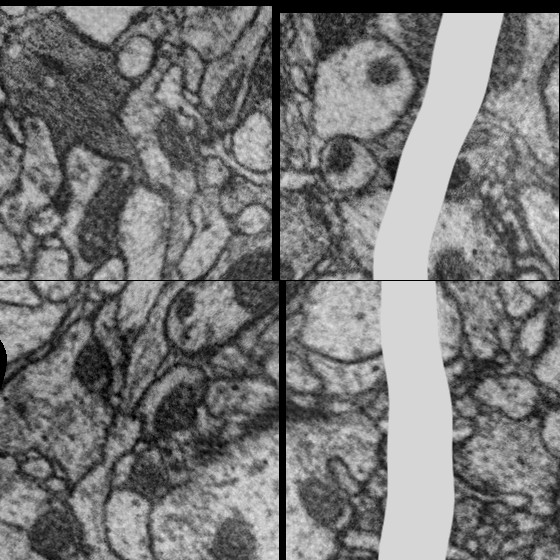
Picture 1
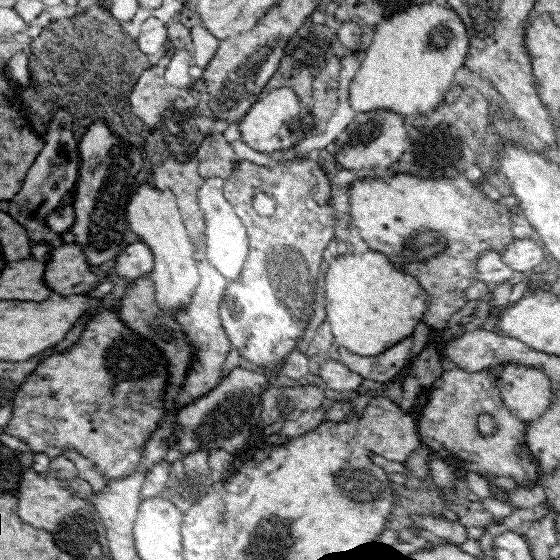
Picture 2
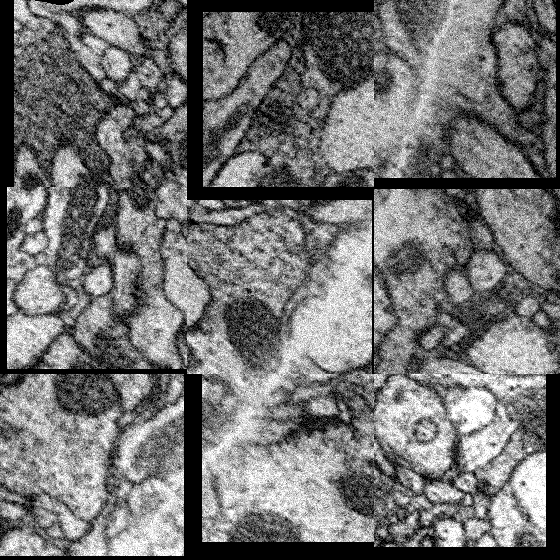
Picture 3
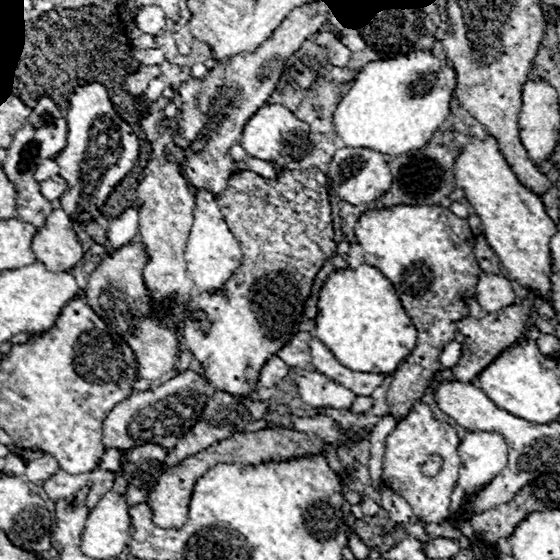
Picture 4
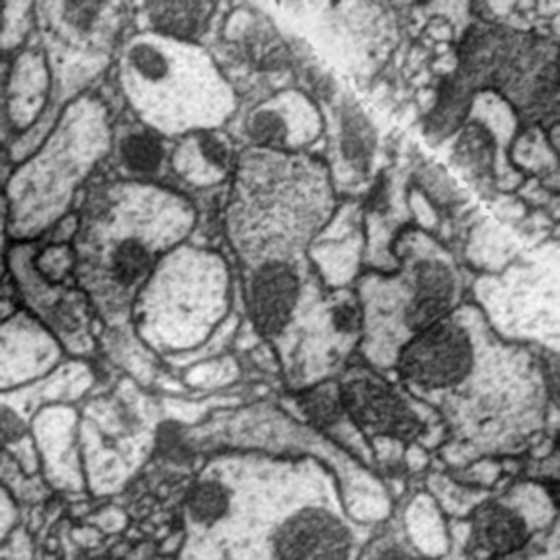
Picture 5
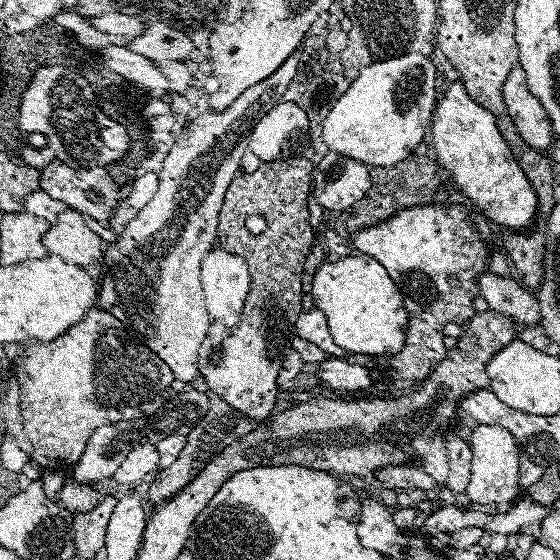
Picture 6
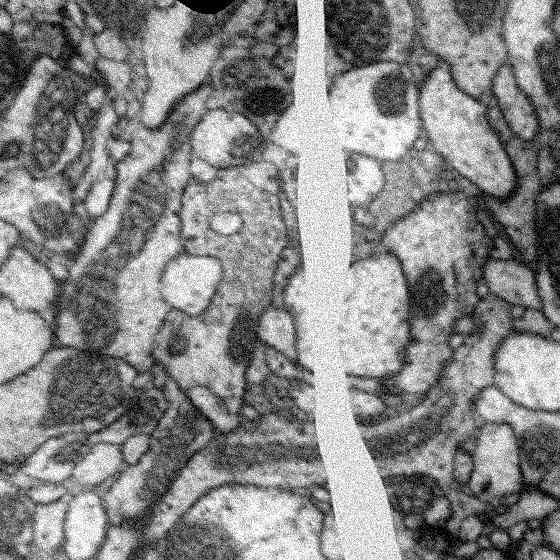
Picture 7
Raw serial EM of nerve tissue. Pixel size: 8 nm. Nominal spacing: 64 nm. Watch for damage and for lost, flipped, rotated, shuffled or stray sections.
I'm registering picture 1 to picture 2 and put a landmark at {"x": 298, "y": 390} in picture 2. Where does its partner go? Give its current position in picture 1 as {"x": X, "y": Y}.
{"x": 241, "y": 388}

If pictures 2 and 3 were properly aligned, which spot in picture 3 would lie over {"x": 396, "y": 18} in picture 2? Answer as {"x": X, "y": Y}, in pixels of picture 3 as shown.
{"x": 352, "y": 84}

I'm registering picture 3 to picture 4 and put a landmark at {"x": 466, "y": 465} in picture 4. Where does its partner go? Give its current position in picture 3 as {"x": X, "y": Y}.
{"x": 457, "y": 425}

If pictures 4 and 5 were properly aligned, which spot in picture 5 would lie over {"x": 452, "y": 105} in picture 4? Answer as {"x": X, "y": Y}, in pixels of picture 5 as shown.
{"x": 114, "y": 75}

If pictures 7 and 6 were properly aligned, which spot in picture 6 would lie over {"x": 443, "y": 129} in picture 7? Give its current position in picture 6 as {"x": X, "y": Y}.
{"x": 451, "y": 138}

